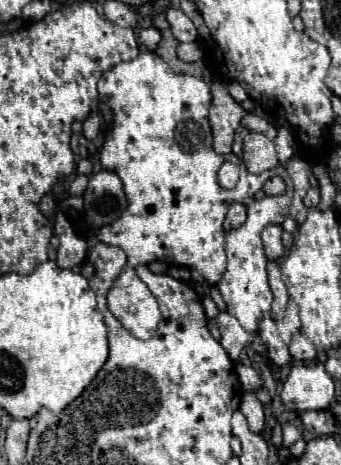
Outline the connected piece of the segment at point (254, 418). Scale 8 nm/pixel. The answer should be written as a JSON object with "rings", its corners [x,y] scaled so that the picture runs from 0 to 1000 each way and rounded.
{"rings":[[[721,843],[704,869],[704,886],[721,895],[739,929],[768,929],[774,920],[774,877],[751,856],[751,843]]]}

